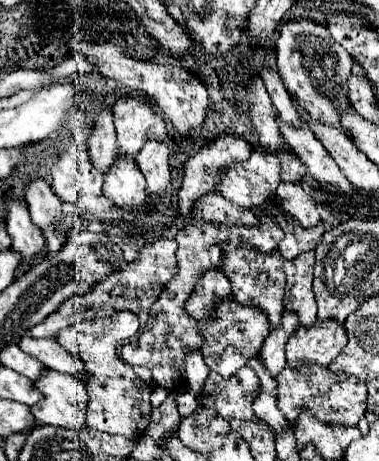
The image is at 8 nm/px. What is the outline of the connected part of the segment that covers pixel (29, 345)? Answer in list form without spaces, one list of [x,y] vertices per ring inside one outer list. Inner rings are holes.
[[[22,337],[22,341],[18,341],[18,347],[34,357],[38,357],[48,369],[60,371],[60,373],[70,373],[76,379],[80,379],[82,383],[88,379],[88,373],[84,371],[84,365],[74,359],[66,349],[62,349],[62,345],[58,345],[56,339],[34,339],[34,337]]]

